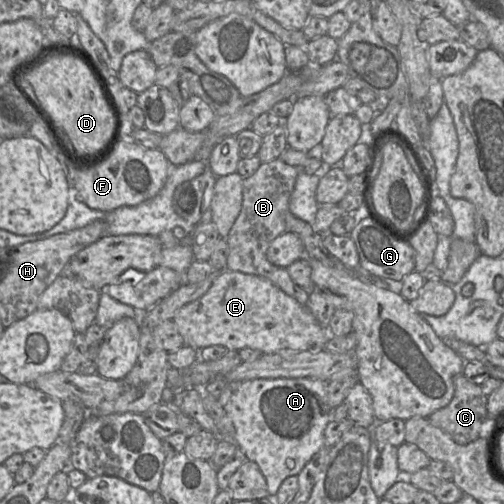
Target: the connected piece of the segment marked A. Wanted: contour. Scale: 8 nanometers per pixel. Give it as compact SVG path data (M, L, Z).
M303 377L303 378L277 378L277 379L253 379L242 381L237 390L232 395L229 403L224 406L227 415L231 418L236 432L236 445L247 457L247 460L254 461L258 464L262 474L267 481L267 488L269 495L276 495L281 483L289 476L298 475L304 466L310 461L314 454L316 454L324 446L324 430L328 423L333 420L333 409L330 408L327 399L327 381L317 378Z

